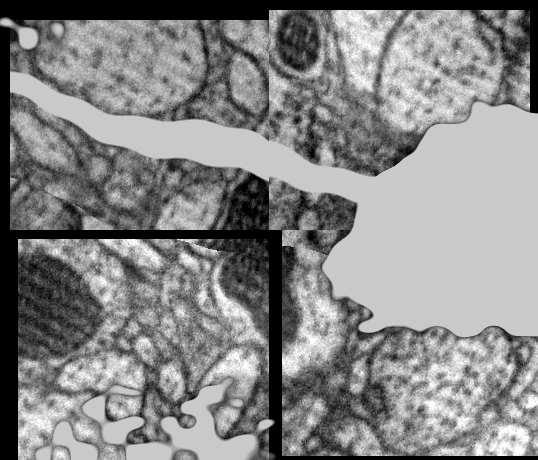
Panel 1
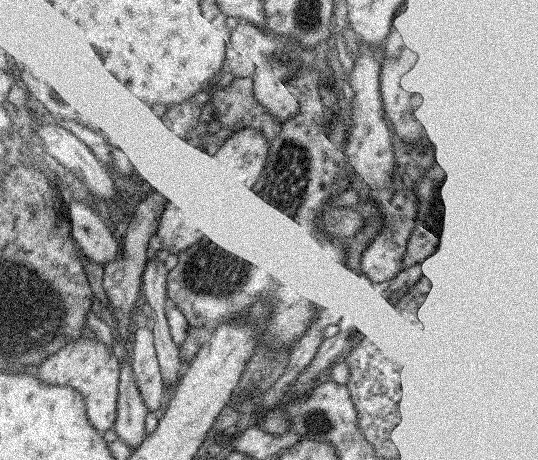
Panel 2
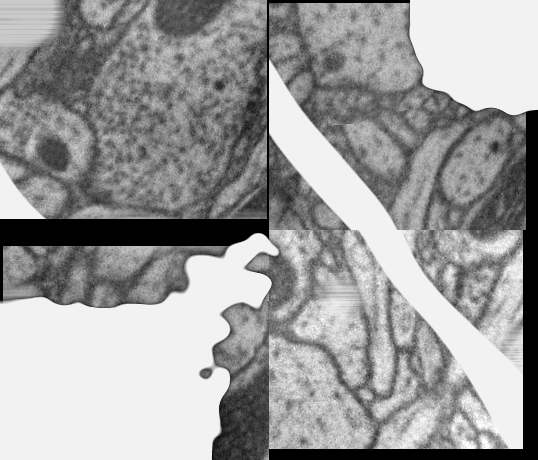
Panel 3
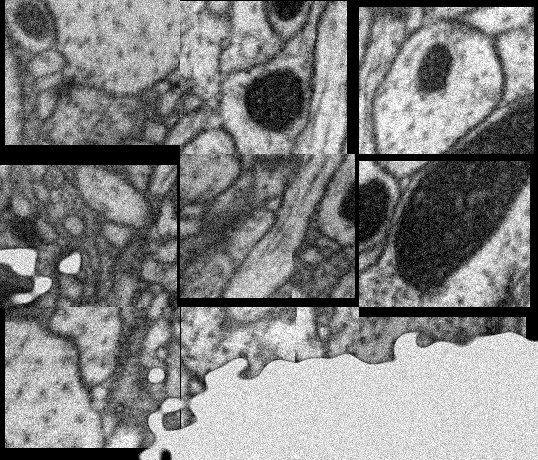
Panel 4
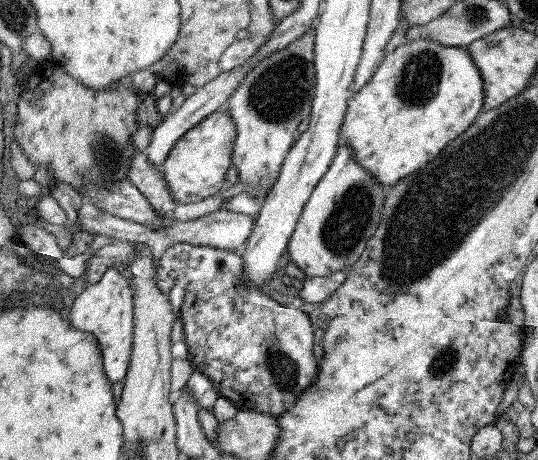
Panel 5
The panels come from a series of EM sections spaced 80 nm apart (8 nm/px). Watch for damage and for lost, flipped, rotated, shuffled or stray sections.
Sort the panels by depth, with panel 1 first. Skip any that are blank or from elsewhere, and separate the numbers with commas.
1, 2, 3, 4, 5

